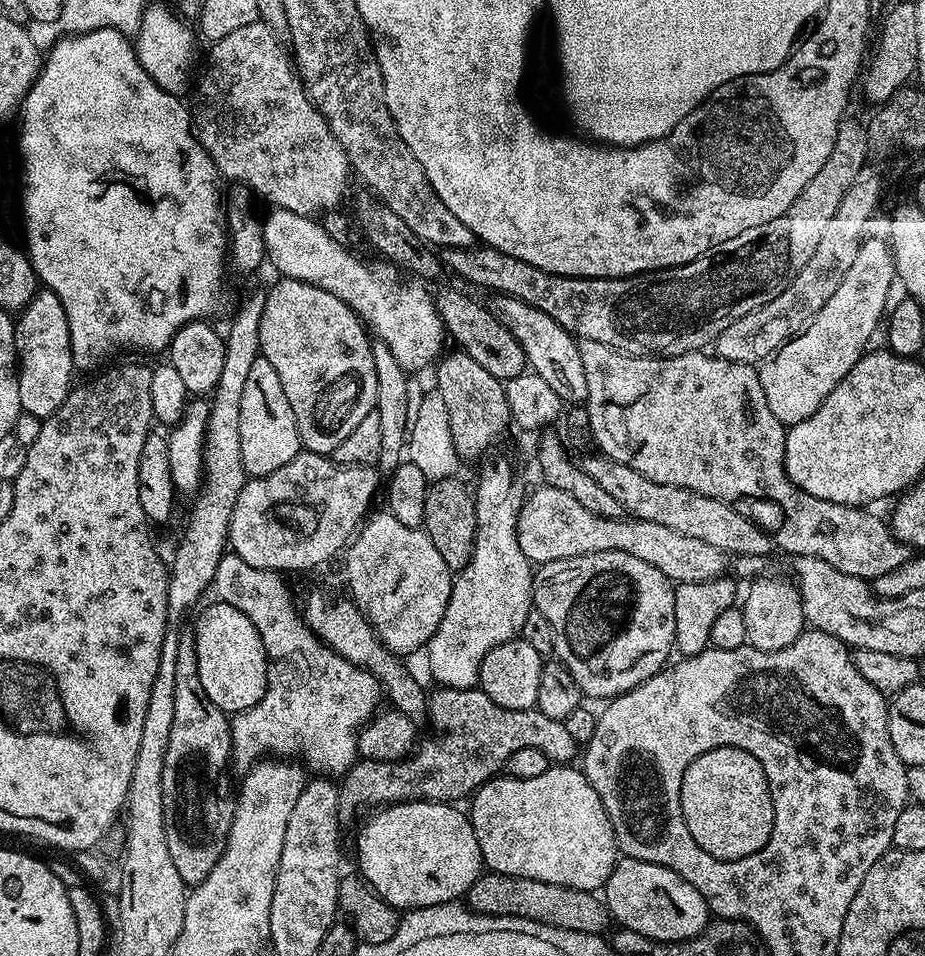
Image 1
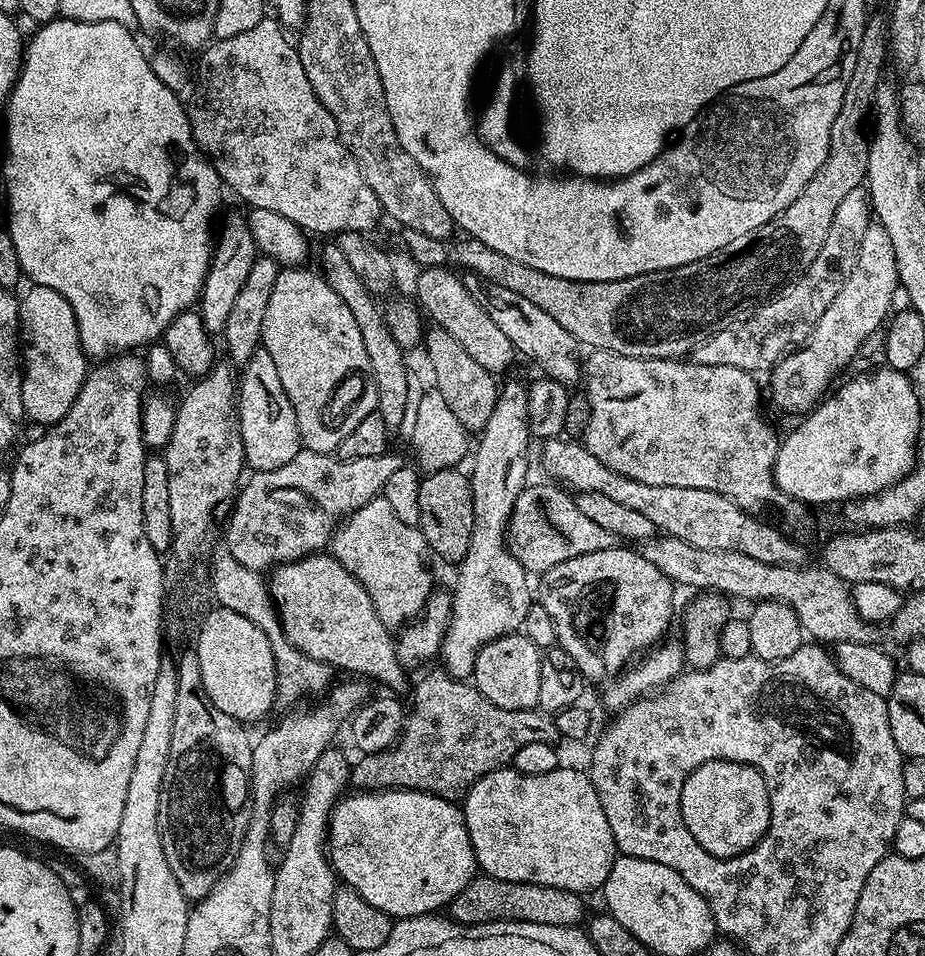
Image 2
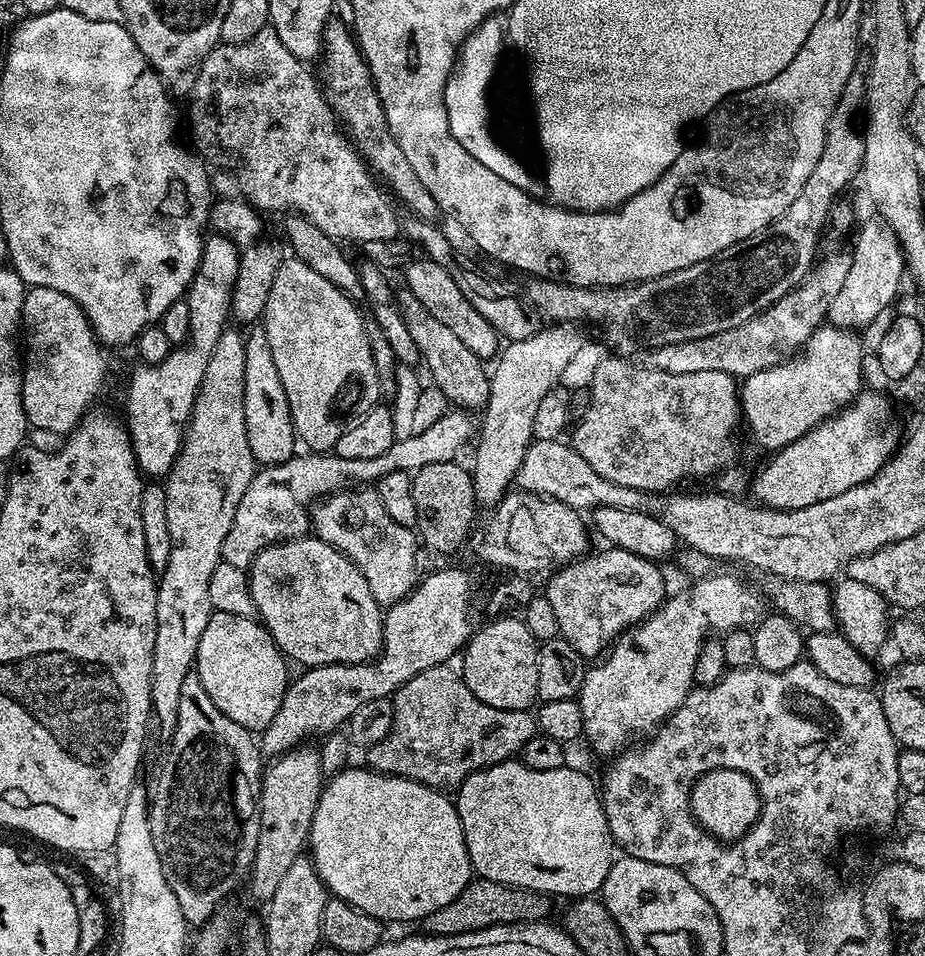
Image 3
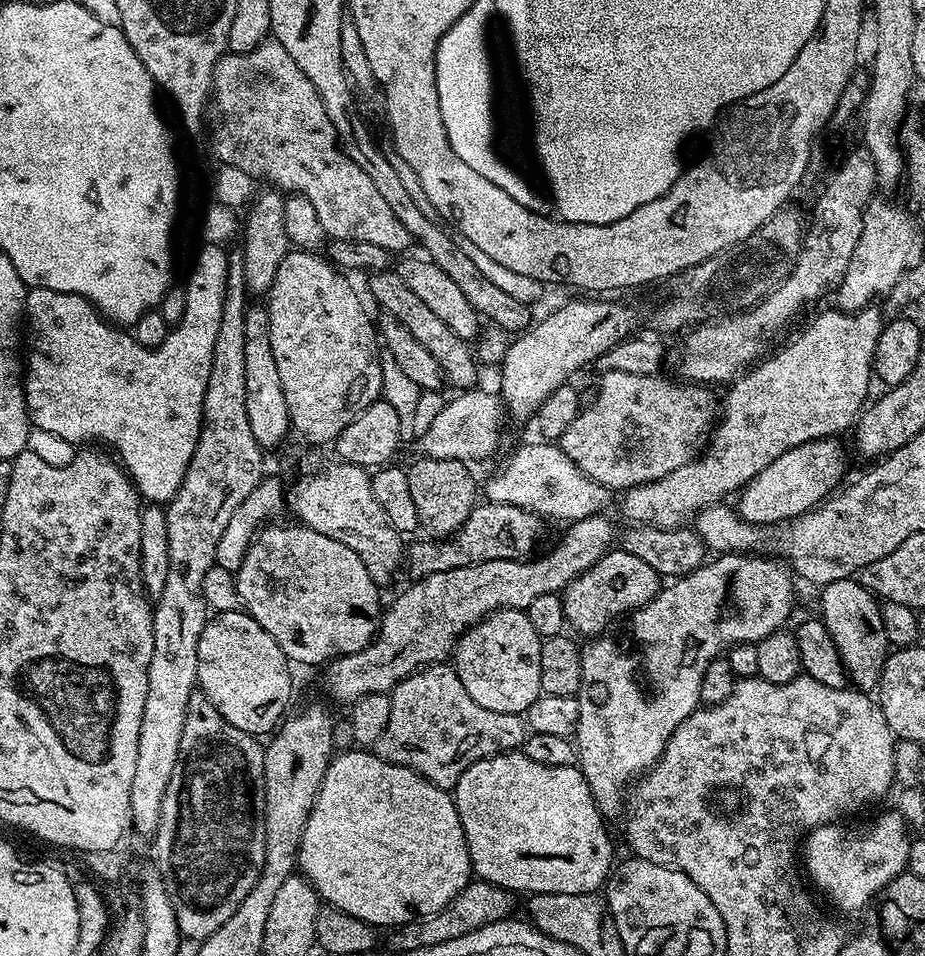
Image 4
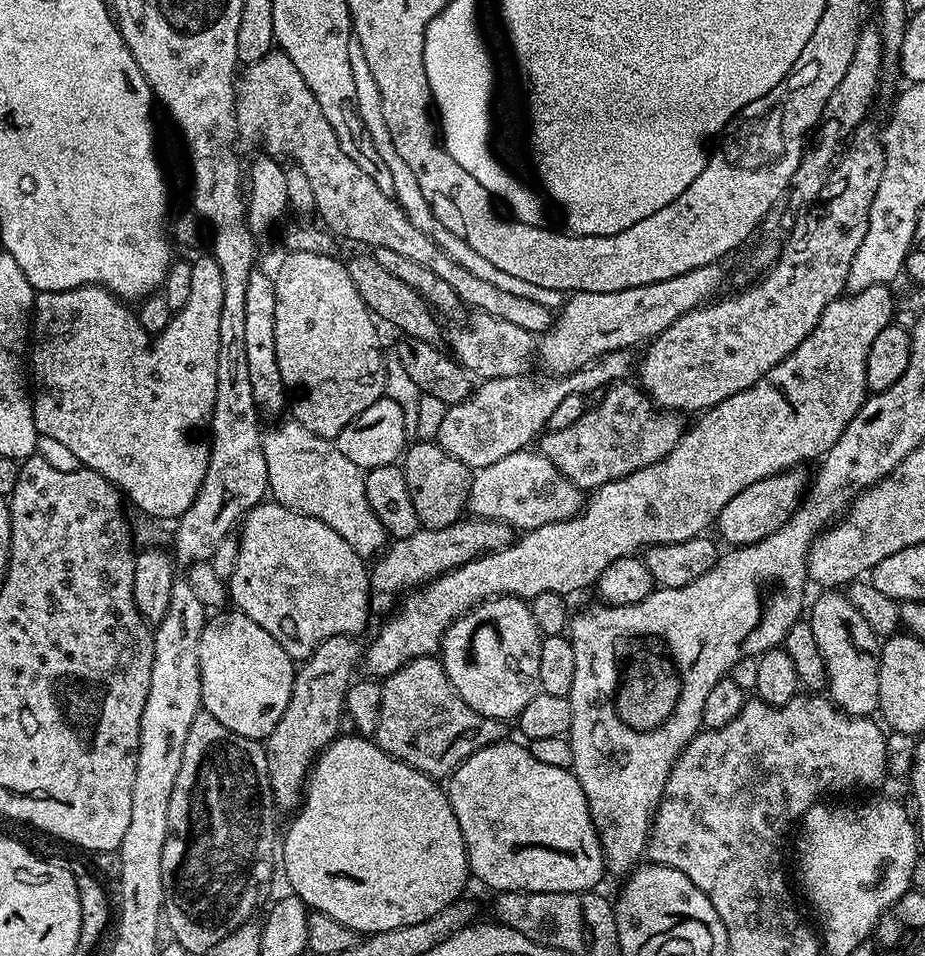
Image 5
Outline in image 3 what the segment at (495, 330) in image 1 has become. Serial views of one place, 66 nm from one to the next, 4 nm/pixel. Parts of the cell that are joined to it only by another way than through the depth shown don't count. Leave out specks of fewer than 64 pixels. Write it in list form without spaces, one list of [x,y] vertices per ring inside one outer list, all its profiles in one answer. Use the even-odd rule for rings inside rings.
[[[427,258],[419,259],[407,261],[408,269],[404,272],[404,280],[408,283],[405,284],[407,291],[412,292],[414,298],[418,298],[418,302],[422,302],[422,306],[426,306],[426,310],[430,310],[430,314],[434,314],[438,322],[443,322],[479,360],[491,361],[502,348],[500,333],[494,330],[494,326],[490,326],[490,322],[486,322],[486,318],[482,318],[482,314],[478,314],[478,310],[474,310],[474,306],[470,306],[470,302],[466,302],[462,290],[458,290],[454,283],[454,278],[450,278],[450,274],[446,274],[446,270],[438,266],[438,262]]]

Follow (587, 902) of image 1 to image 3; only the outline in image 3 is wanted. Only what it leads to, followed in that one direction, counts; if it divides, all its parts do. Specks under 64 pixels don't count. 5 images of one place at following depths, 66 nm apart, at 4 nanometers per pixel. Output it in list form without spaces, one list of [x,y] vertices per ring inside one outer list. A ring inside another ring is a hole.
[[[474,878],[450,906],[442,906],[442,910],[434,910],[434,914],[425,918],[422,928],[430,936],[453,936],[499,924],[531,924],[548,918],[552,912],[551,903],[553,901],[542,892]]]

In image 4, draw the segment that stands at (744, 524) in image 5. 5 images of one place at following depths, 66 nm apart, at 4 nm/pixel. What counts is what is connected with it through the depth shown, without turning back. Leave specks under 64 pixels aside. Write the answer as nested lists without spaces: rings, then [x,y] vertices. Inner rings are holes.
[[[836,438],[806,442],[778,454],[762,474],[754,474],[738,493],[738,511],[751,524],[780,524],[803,512],[810,512],[837,491],[836,483],[844,476],[844,448]]]

